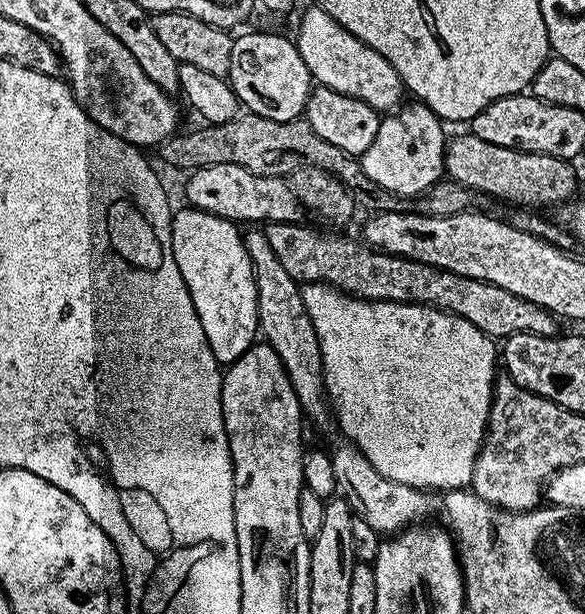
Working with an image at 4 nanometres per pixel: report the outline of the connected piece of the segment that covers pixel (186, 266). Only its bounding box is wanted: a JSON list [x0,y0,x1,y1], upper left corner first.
[170,205,259,365]

